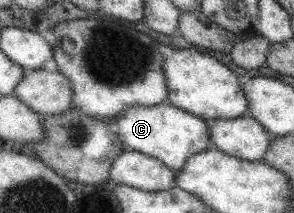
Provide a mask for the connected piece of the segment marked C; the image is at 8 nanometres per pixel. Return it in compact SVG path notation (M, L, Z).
M167 102L155 106L131 106L115 120L117 135L125 148L157 159L179 172L189 156L211 147L205 122Z

